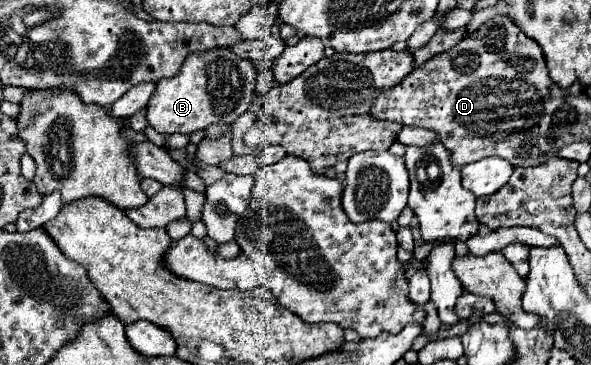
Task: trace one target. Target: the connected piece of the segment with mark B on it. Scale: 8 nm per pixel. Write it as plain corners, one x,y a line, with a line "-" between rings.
226,48
194,52
174,78
160,80
148,102
148,124
162,136
204,130
212,124
232,124
244,114
252,102
256,84
256,68
250,60
238,58

